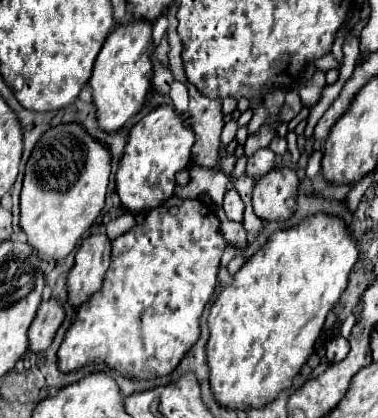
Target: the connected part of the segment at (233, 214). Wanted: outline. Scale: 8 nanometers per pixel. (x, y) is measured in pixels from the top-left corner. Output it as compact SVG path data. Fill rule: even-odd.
M227 190L225 192L225 198L223 198L223 210L225 210L225 216L233 222L241 222L243 220L243 202L237 194L237 190Z

